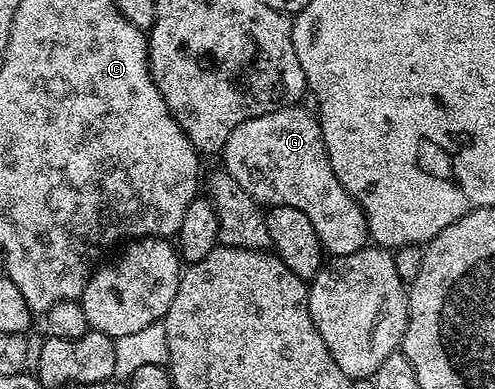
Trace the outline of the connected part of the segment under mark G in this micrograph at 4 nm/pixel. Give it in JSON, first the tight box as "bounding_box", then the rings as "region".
{"bounding_box":[220,105,367,256],"region":[[[295,105],[252,117],[232,129],[232,137],[228,137],[220,155],[226,158],[224,169],[238,182],[240,189],[244,189],[244,193],[248,193],[255,201],[270,207],[292,205],[292,209],[300,209],[300,213],[307,215],[308,221],[312,221],[312,229],[316,229],[316,237],[320,237],[323,252],[331,256],[347,255],[367,246],[366,215],[361,205],[350,196],[348,189],[340,185],[336,173],[332,173],[322,126],[313,110],[305,111],[302,105]]]}

